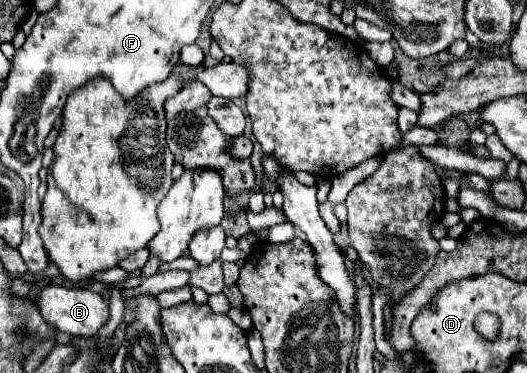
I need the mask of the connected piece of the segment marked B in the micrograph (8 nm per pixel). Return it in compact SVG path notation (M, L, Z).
M48 285L36 295L34 305L38 307L42 319L50 327L70 333L70 335L94 337L98 333L98 329L108 321L108 303L102 299L102 295L92 293L88 289L80 289L80 287L68 289L62 285Z

